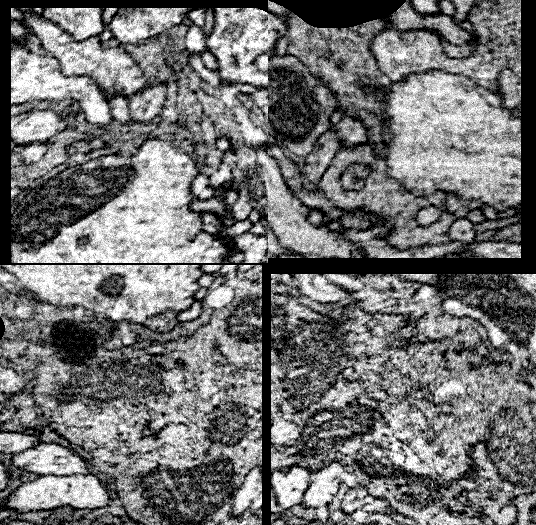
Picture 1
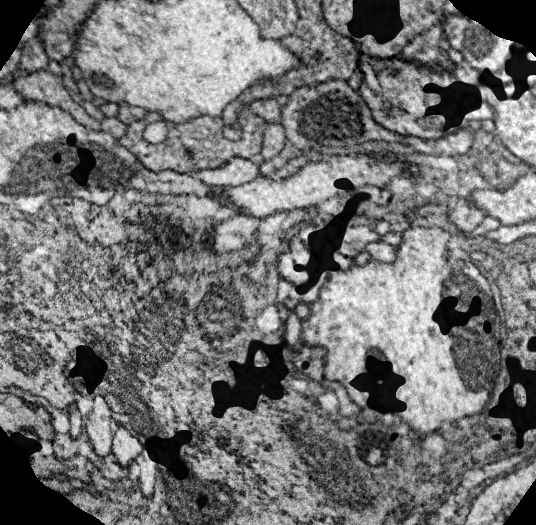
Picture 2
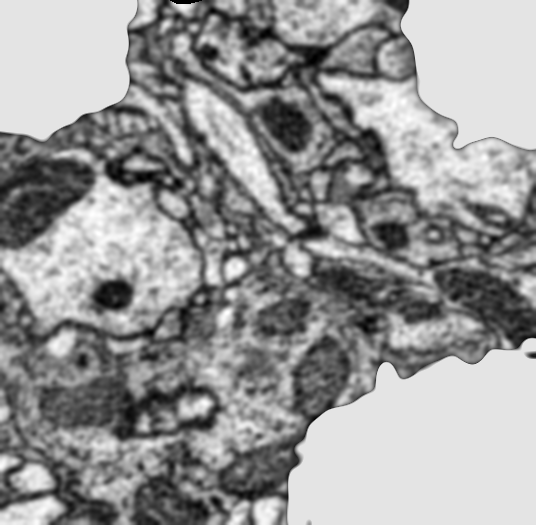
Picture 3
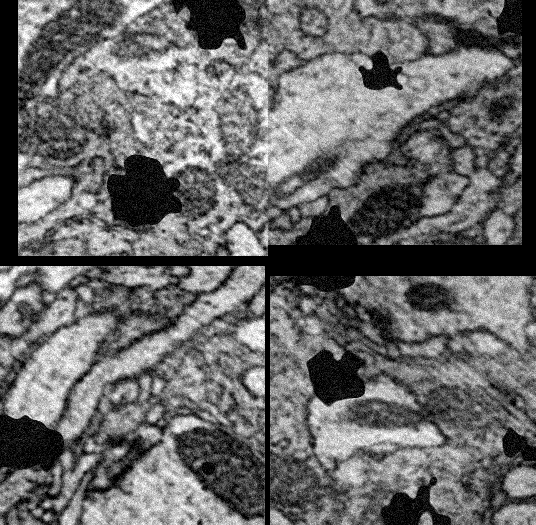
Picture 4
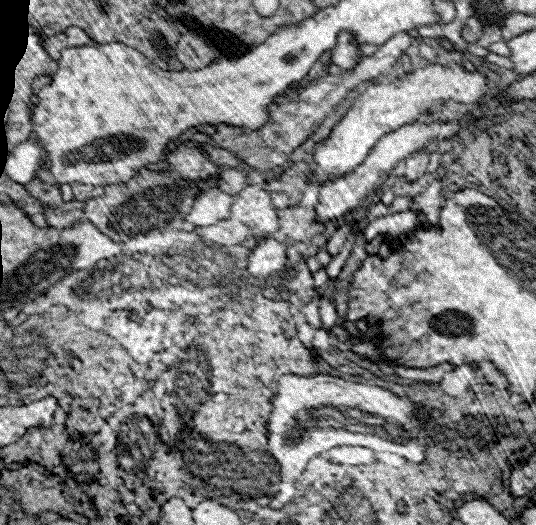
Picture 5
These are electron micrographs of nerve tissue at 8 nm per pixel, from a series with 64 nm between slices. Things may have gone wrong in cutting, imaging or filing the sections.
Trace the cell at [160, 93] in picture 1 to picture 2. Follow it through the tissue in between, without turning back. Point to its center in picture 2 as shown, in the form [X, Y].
[464, 217]

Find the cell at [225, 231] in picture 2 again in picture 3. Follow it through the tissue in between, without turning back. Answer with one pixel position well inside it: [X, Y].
[299, 263]

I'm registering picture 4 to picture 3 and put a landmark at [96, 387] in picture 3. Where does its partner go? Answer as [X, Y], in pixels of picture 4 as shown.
[449, 387]

